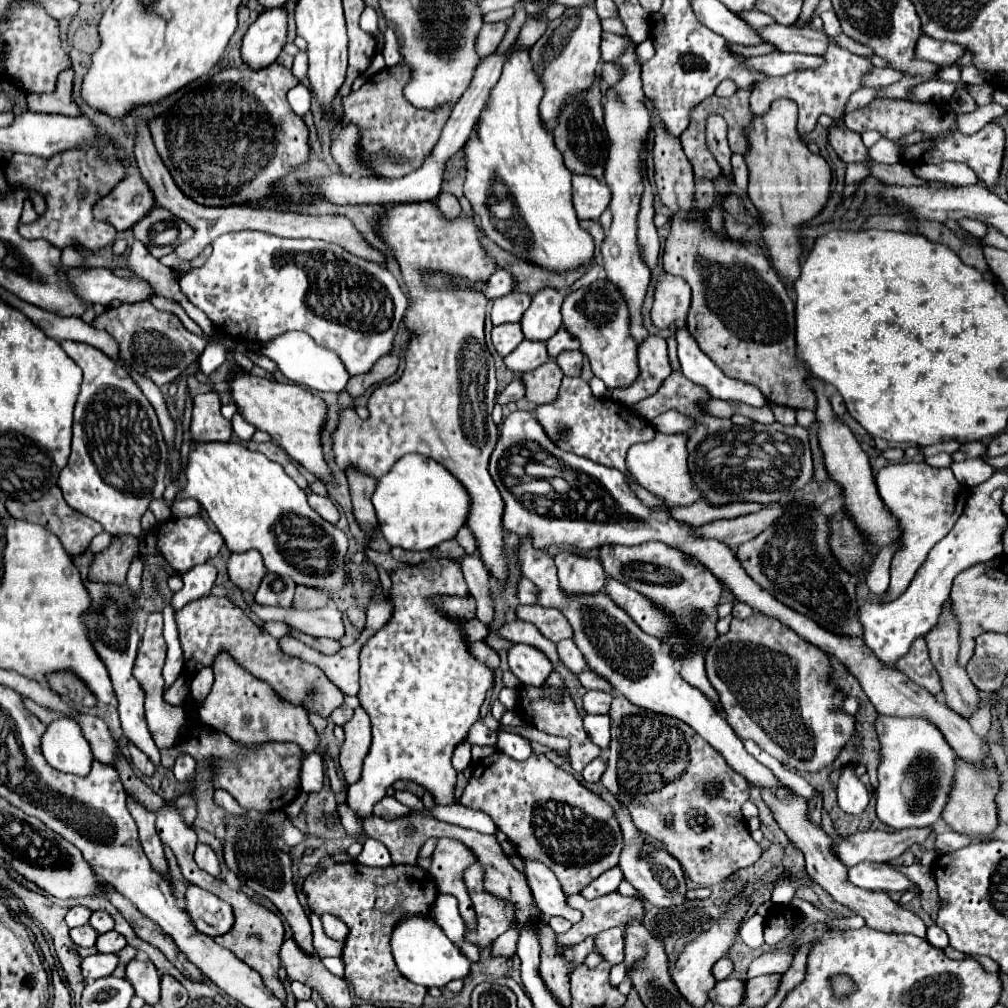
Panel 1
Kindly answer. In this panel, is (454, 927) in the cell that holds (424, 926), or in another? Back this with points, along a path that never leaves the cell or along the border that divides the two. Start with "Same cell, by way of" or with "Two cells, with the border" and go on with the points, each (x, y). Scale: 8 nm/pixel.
Two cells, with the border (430, 914), (441, 926), (441, 929), (443, 929), (450, 941), (472, 963)

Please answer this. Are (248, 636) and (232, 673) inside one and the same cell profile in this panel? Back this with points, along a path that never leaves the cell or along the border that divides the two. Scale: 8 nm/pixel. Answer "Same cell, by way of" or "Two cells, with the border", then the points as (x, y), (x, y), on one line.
Two cells, with the border (213, 668), (215, 659), (221, 653), (228, 653), (237, 665), (240, 665), (245, 671), (252, 673), (253, 677), (268, 683), (281, 699)

